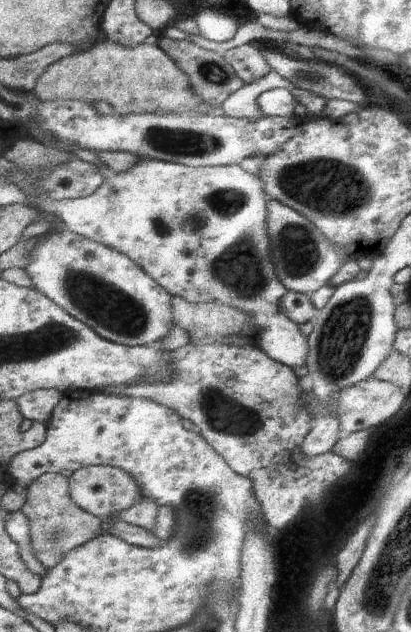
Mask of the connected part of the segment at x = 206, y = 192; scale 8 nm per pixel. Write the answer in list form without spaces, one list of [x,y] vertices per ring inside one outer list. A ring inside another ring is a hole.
[[[137,157],[135,165],[122,172],[111,171],[105,169],[103,171],[103,181],[99,187],[87,197],[80,197],[75,200],[50,200],[49,198],[41,198],[36,200],[33,198],[30,203],[36,206],[37,210],[47,213],[55,213],[62,225],[65,226],[65,231],[84,237],[85,239],[97,242],[98,244],[107,246],[109,249],[117,253],[127,256],[131,261],[134,261],[155,283],[164,287],[171,295],[182,297],[189,303],[200,304],[203,302],[215,302],[224,306],[231,306],[241,311],[244,311],[250,316],[250,323],[255,326],[258,333],[255,337],[256,347],[265,352],[272,360],[278,361],[287,367],[295,369],[296,367],[305,366],[307,359],[307,340],[308,337],[303,335],[299,330],[299,325],[281,309],[282,297],[286,295],[287,289],[280,282],[280,279],[274,272],[274,265],[270,258],[270,233],[267,223],[267,202],[271,199],[264,192],[263,180],[252,171],[245,170],[240,164],[230,164],[229,166],[186,166],[180,163],[158,160],[155,158]]]

